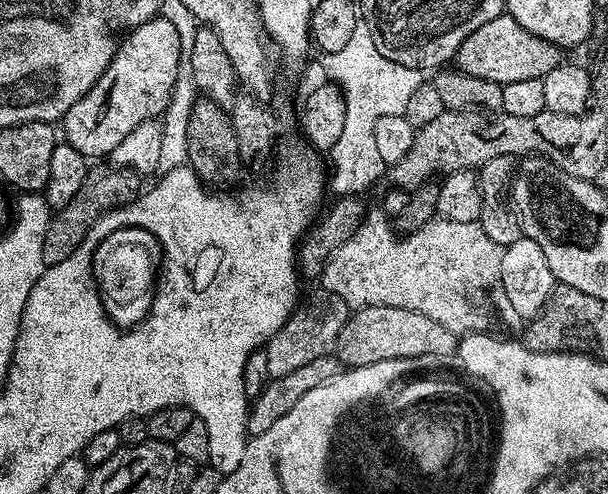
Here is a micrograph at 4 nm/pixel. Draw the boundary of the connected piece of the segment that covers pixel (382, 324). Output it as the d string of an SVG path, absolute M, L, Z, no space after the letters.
M365 307L354 310L348 316L345 327L333 350L343 367L356 369L369 363L381 363L385 359L405 359L433 355L444 357L454 353L457 334L441 327L434 319L426 315L417 315L417 311L405 311L401 307Z

